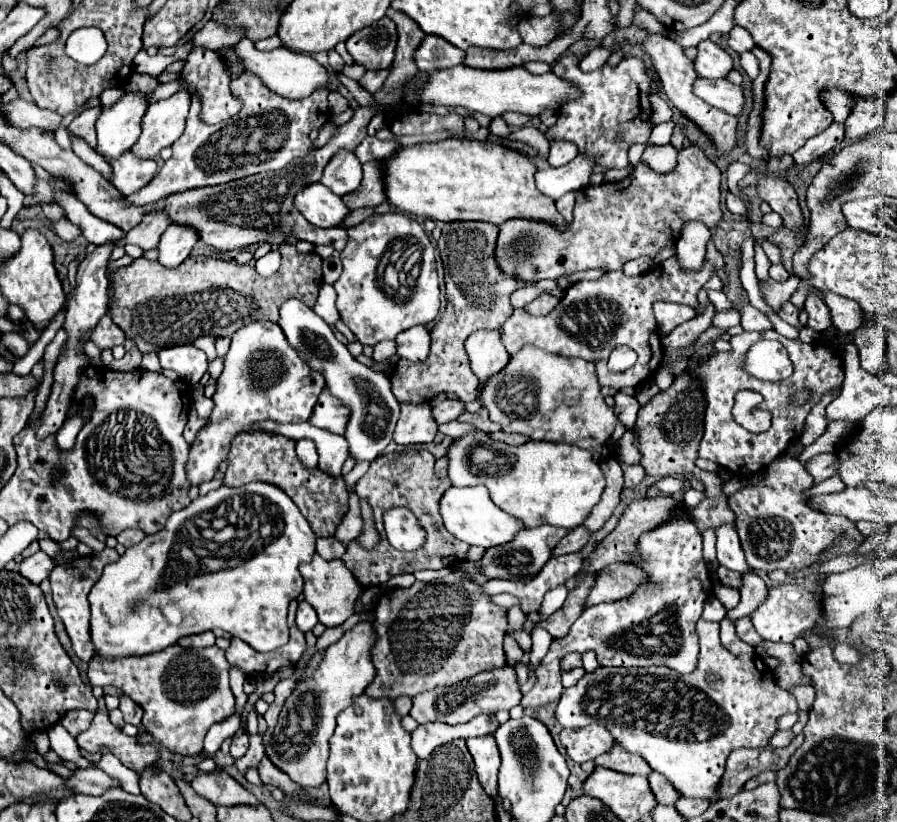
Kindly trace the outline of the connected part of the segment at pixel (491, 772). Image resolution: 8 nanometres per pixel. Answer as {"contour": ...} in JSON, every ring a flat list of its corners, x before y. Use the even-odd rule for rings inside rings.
{"contour":[[470,737,468,749,474,757,476,773,484,791,498,799,498,769,500,769,500,751,494,737]]}

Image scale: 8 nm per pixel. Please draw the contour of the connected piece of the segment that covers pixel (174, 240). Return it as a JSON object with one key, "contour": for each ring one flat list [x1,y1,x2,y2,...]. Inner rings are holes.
{"contour":[[172,223,164,231,164,237,160,239,160,245,158,245,160,257,158,257,158,261,164,267,178,267,190,255,190,251,198,243,198,239,200,239,200,235,194,227]]}

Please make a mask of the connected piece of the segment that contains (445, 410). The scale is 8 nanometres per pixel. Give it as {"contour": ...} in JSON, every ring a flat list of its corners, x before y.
{"contour":[[442,401,438,405,432,405,432,417,434,421,440,425,440,423,448,423,448,421,454,421,460,413,464,411,464,403,462,401]]}

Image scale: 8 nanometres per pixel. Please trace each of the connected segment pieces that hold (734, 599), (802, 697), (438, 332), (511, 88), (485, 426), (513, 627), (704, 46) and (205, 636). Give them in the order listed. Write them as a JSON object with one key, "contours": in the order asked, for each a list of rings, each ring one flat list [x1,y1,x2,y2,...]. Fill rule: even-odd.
{"contours":[[[718,583,716,587,714,587,714,595,718,597,718,601,730,611,730,609,734,609,738,603,740,603,740,593,736,591,736,589,732,589,732,587,724,587,722,583]],[[794,687,792,689,792,695,796,697,796,701,798,701,798,707,802,709,802,711,810,711,810,707,812,707,812,701,814,701,814,689,812,687]],[[454,221,446,223,442,227,442,237,438,239,440,257,444,263,444,277,446,277,446,299,452,309,446,309,442,319,432,327,432,349,424,363,412,363,406,359,400,359,390,375,392,381,392,393,400,403,430,403,438,393,456,393,464,403,470,403,476,399,478,389,478,377,470,369,470,361,464,349,464,341,472,331,478,329,500,329,504,321,512,315,510,295,526,285,532,285,530,281,522,281,518,277,504,275,502,269,496,265,494,249,498,239,498,227,492,223,470,223,470,221]],[[458,65,456,69,432,71,428,83,420,89,420,103,428,101,432,105,464,107,468,111,484,113,488,117,496,117,506,111,538,115,544,109,560,109,564,103,580,95,582,91,576,85,572,85,572,81,560,79,552,71,544,75,534,75,524,67,504,69,504,71,484,71,484,69,472,69,468,65]],[[484,409,476,411,476,413,462,413,458,417,458,421,466,421,466,423,472,423,476,429,484,431,484,433,492,433,492,431,500,431,500,425,488,421,488,415,484,413]],[[512,607,508,611,508,621,510,621,510,631,520,631,524,621,526,621,526,615,524,615,524,611,520,607]],[[710,39,698,45,698,57,694,65,700,77,708,77,708,79,724,79,734,69,732,57]],[[198,633,192,637,184,637,178,641,182,647,212,647,214,645,214,633]]]}

